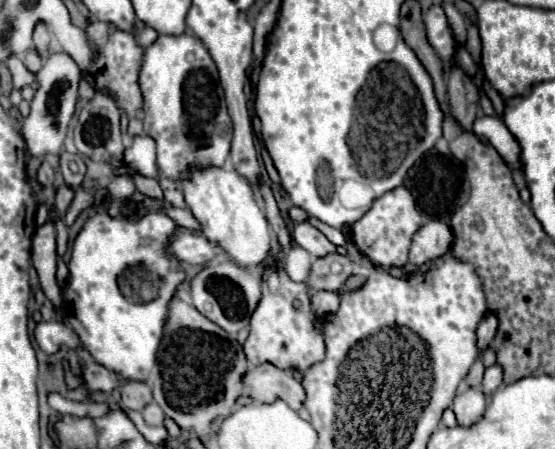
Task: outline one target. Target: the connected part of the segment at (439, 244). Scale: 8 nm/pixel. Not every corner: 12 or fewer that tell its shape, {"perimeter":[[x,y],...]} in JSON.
{"perimeter":[[428,220],[412,236],[410,264],[448,254],[450,228]]}

